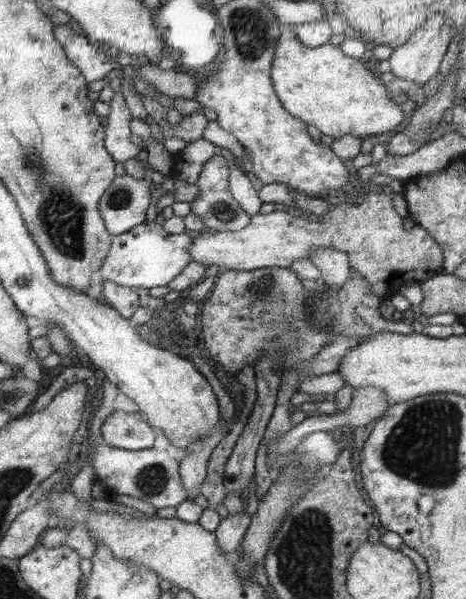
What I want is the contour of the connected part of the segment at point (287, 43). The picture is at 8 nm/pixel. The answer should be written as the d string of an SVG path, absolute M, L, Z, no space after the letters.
M282 27L275 40L276 51L270 73L272 74L273 88L281 100L285 110L305 121L308 125L318 130L320 135L332 137L335 140L343 136L354 136L356 138L378 136L393 130L402 121L402 111L397 103L392 102L386 89L374 79L374 75L367 67L364 67L357 59L346 57L339 47L332 44L324 44L310 49L297 40L291 27Z

